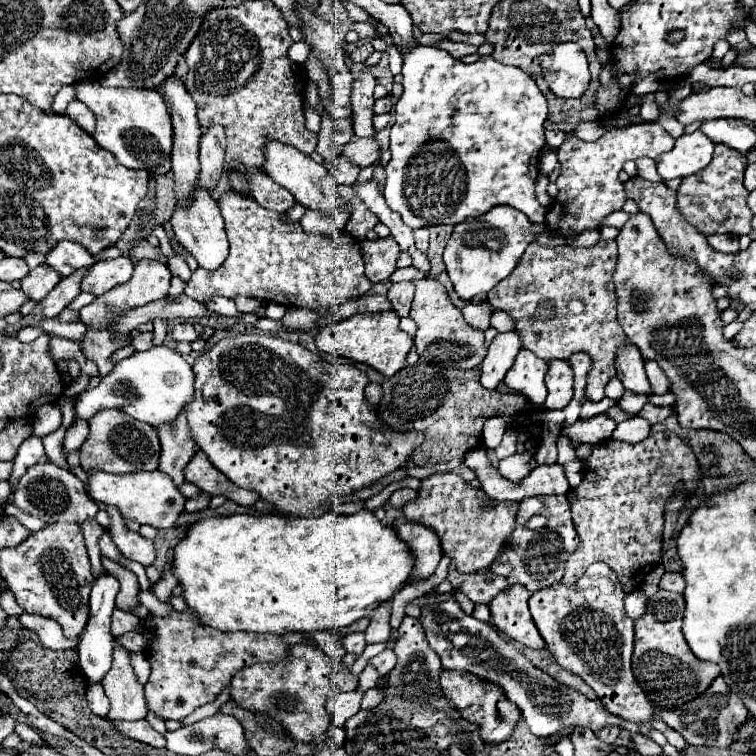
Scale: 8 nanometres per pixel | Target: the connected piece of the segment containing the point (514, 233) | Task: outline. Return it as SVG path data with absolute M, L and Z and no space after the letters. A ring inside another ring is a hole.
M498 205L478 219L458 223L444 249L444 265L458 297L470 301L478 293L488 293L490 289L494 289L494 285L506 279L518 265L524 249L536 239L534 229L548 233L546 225L530 225L528 217L522 217L518 209L510 209L506 205Z

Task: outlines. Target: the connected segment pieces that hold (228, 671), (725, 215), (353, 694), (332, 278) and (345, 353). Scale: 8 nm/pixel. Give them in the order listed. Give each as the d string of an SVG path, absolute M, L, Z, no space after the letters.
M190 609L178 613L172 611L166 617L148 613L156 629L152 641L148 643L146 659L152 665L150 679L146 683L146 703L148 709L158 713L162 719L184 719L200 705L212 703L222 689L232 681L232 677L254 663L278 663L288 657L288 645L282 637L270 633L226 633L202 625Z
M716 145L710 165L706 169L682 179L682 183L678 187L678 209L700 233L704 233L704 235L726 233L726 235L742 237L752 231L752 225L750 225L752 211L746 205L748 191L742 185L746 165L748 165L746 155L742 155L736 149L730 149L726 145Z
M358 689L332 697L328 701L328 711L332 715L332 723L344 725L350 717L354 717L360 711L360 701L362 701L362 693Z
M228 191L220 201L220 211L226 221L226 233L230 239L230 255L224 261L222 269L210 273L206 269L198 269L192 273L192 279L186 283L184 293L200 303L210 297L228 297L236 299L238 295L256 297L262 301L272 301L284 307L304 307L316 313L328 313L338 309L342 303L352 301L368 293L372 283L364 275L364 261L360 253L360 243L350 235L340 237L326 237L326 235L308 235L302 231L300 223L284 223L280 213L262 209L252 197L246 197L236 191Z
M384 311L384 313L358 313L350 319L344 319L336 325L330 325L316 333L316 347L320 351L326 351L336 357L346 357L356 363L366 363L384 377L392 377L396 371L400 371L406 363L406 355L412 349L414 341L408 333L404 333L400 327L400 317L396 311Z

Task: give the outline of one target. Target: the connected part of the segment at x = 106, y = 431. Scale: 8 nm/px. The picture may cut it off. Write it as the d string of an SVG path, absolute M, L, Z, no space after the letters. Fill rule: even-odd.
M120 409L100 411L90 419L90 433L80 449L82 469L102 469L108 473L156 471L160 459L160 443L152 425L130 419Z

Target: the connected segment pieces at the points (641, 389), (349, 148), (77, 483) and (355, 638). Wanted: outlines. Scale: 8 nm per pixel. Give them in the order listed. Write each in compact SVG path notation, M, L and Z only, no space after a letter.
M630 341L622 343L616 349L616 371L622 385L634 393L646 393L650 395L650 383L644 373L644 359L638 353L638 347L634 347Z
M376 137L354 139L342 147L342 153L344 153L344 157L348 157L358 167L376 165L380 161L380 145L378 145Z
M38 463L26 471L14 493L14 505L50 523L72 521L80 525L88 519L94 519L94 515L98 513L98 505L88 497L84 483L76 475L56 467L54 463Z
M352 633L352 635L346 635L342 641L344 641L344 647L346 647L347 653L354 653L356 657L362 655L364 647L366 647L366 641L363 641L364 633Z

